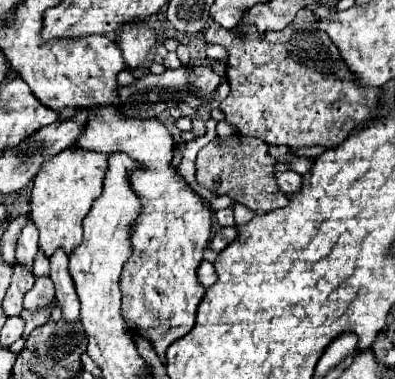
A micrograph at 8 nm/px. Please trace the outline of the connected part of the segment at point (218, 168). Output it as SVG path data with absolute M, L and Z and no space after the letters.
M250 135L216 137L198 151L196 157L196 180L202 187L216 195L230 193L236 203L246 205L254 211L274 211L286 207L288 195L276 187L276 159L268 153L268 145Z

